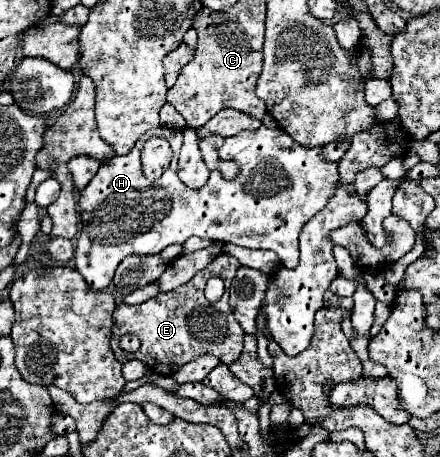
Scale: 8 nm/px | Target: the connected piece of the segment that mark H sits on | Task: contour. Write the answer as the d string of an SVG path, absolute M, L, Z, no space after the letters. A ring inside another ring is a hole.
M260 125L258 131L242 131L234 137L228 137L220 149L222 159L232 159L240 167L240 173L232 179L226 181L220 171L210 173L210 181L206 183L204 189L194 191L188 189L178 177L176 177L176 165L183 144L183 135L179 131L164 129L164 127L154 127L144 137L136 141L132 151L122 157L112 157L102 163L94 179L78 191L78 207L82 213L82 225L84 233L78 237L78 245L74 251L74 263L80 275L86 279L86 283L94 289L106 289L112 283L114 271L120 265L120 261L128 255L140 253L140 255L152 255L164 251L172 243L184 243L188 237L196 235L202 239L214 239L214 241L224 241L224 243L234 243L240 247L248 249L270 249L274 251L284 267L292 269L298 265L298 235L300 229L304 227L310 217L314 217L320 209L324 209L326 201L330 195L334 195L334 189L338 187L338 163L326 161L322 157L322 147L316 149L304 149L302 145L296 145L288 133L282 129L270 129L266 125ZM160 135L170 141L170 147L174 151L170 167L164 171L164 175L150 183L140 165L140 149L146 139Z

